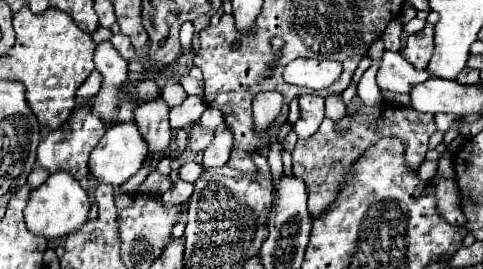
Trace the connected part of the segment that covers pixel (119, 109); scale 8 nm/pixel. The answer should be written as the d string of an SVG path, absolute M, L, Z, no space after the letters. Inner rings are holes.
M111 43L97 45L95 69L103 75L101 89L93 97L93 115L97 115L105 125L133 123L133 111L139 101L127 99L123 87L127 83L127 61L113 49Z

